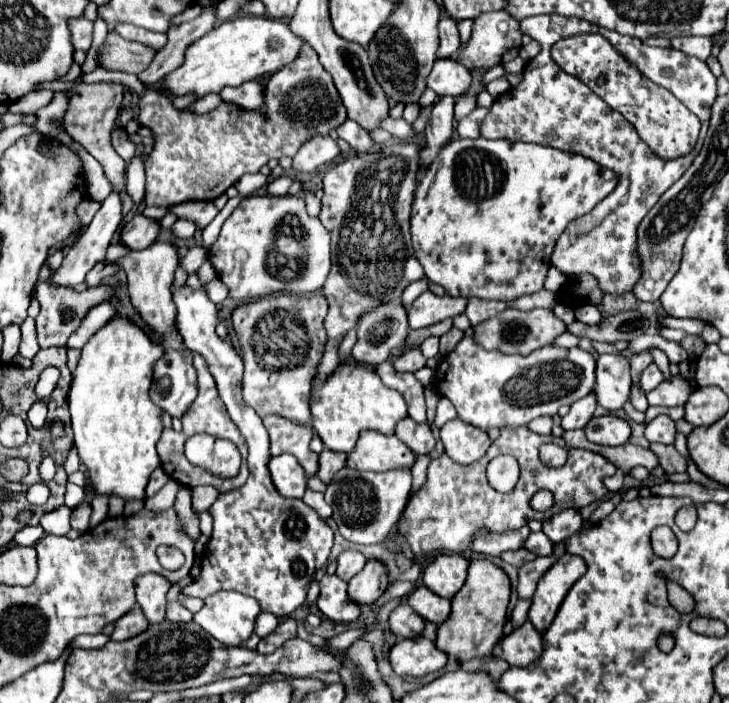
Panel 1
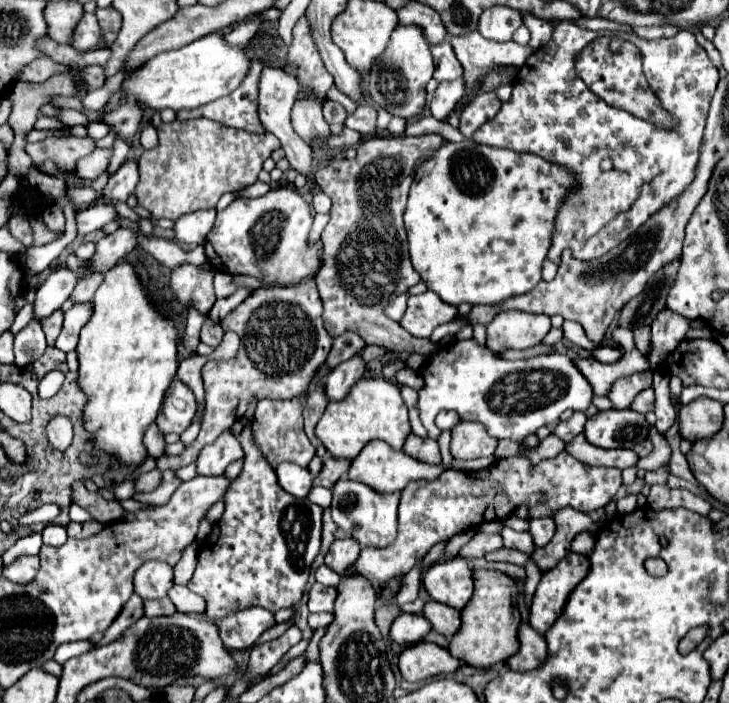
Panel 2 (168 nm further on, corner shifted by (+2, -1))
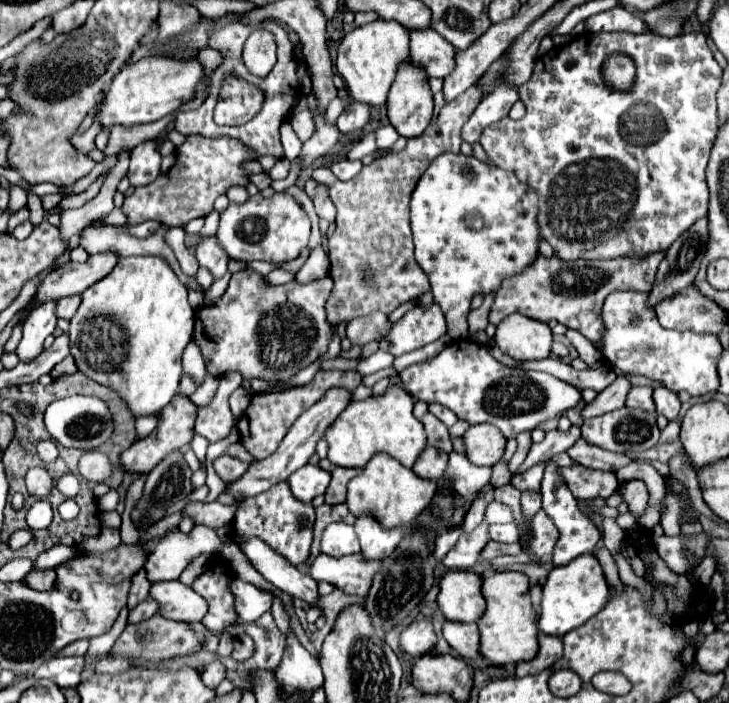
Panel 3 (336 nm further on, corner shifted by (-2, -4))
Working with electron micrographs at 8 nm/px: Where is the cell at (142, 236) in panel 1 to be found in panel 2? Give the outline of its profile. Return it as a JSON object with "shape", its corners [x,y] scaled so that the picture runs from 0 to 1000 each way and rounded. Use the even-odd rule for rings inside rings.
{"shape":[[[163,324],[133,344],[133,358],[125,367],[125,387],[147,387],[188,350],[188,333],[177,324]]]}

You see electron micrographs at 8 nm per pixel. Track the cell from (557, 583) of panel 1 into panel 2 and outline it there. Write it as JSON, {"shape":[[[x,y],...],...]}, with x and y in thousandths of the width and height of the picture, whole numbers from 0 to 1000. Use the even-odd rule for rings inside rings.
{"shape":[[[781,785],[759,811],[750,811],[734,839],[728,856],[726,888],[748,902],[772,868],[781,842],[805,819],[808,797],[800,788]]]}

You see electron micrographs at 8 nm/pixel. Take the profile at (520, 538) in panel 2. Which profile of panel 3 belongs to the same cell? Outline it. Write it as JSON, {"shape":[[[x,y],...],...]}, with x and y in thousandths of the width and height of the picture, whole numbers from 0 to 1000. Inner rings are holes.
{"shape":[[[693,744],[693,747],[674,747],[671,750],[671,761],[676,770],[684,772],[709,772],[712,761],[709,761],[709,750],[704,744]]]}

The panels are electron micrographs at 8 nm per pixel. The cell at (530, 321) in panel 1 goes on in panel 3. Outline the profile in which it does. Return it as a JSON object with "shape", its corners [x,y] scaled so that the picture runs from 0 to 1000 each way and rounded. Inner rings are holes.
{"shape":[[[698,448],[682,462],[682,494],[709,514],[748,511],[756,502],[759,477],[750,459],[726,454],[720,448]]]}

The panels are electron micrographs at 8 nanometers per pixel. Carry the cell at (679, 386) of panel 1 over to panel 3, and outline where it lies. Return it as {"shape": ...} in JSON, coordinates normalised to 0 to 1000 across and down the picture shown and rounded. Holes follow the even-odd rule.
{"shape":[[[866,550],[863,559],[860,559],[860,579],[877,579],[877,582],[885,582],[885,585],[898,585],[898,576],[896,576],[896,565],[893,565],[896,553],[893,550]]]}

